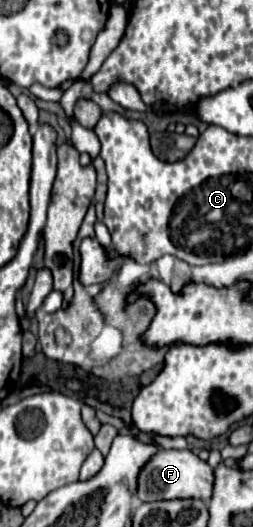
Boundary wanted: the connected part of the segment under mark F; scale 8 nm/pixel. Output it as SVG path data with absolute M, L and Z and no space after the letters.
M160 448L140 470L136 494L142 502L156 500L174 500L174 498L200 498L208 500L212 496L212 468L208 462L202 462L190 450L166 450Z

